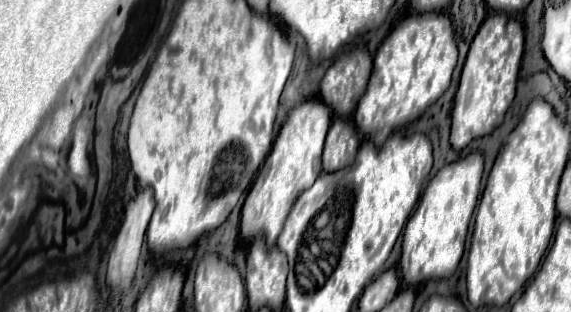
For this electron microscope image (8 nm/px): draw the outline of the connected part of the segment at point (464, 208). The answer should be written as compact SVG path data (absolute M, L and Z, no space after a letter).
M471 152L457 162L445 164L429 180L403 234L403 254L399 260L399 268L405 284L417 286L419 282L425 282L429 278L445 278L457 270L465 248L469 220L479 198L481 174L483 154Z

